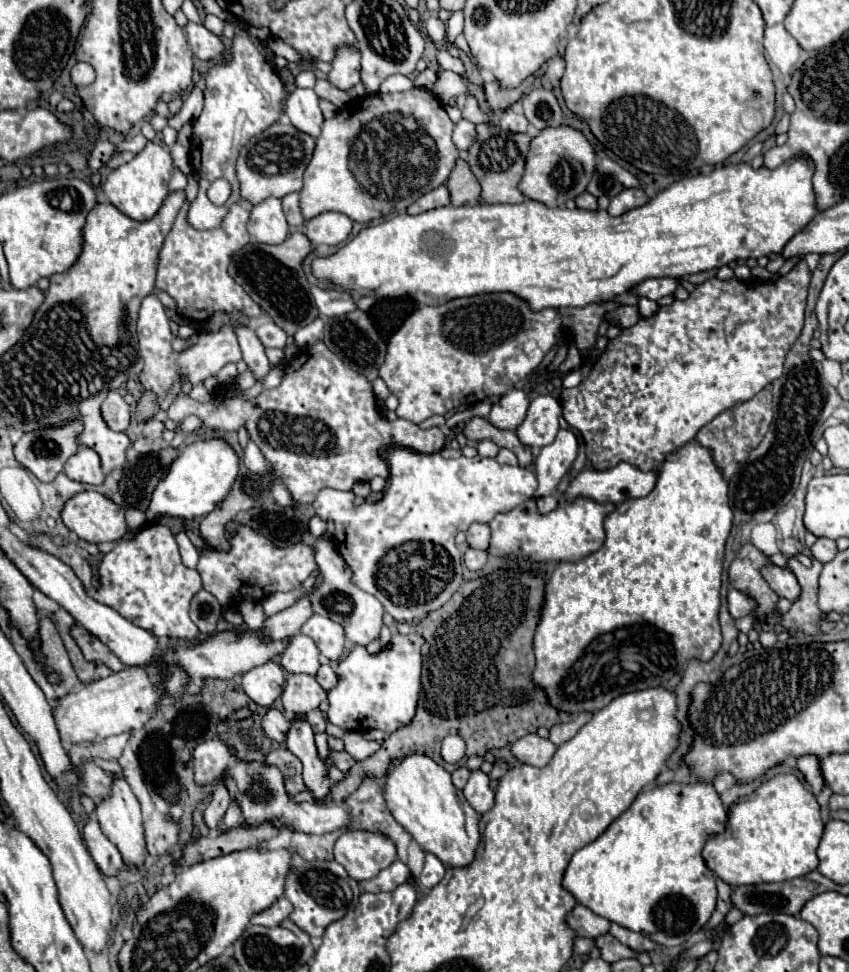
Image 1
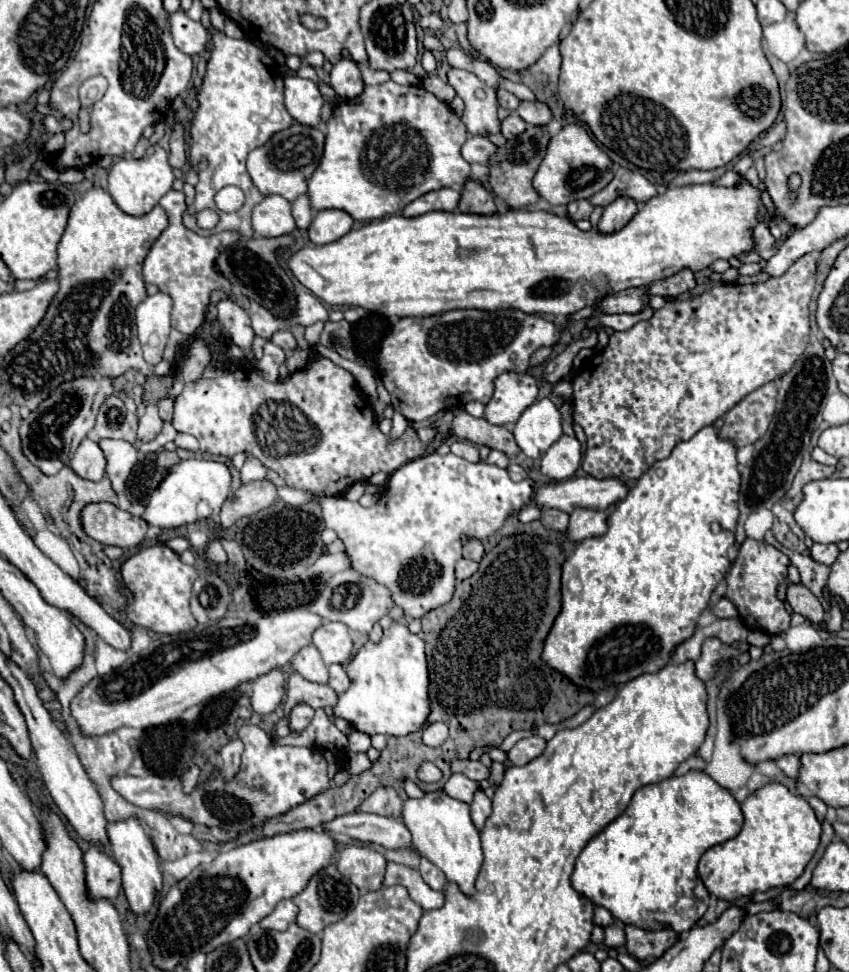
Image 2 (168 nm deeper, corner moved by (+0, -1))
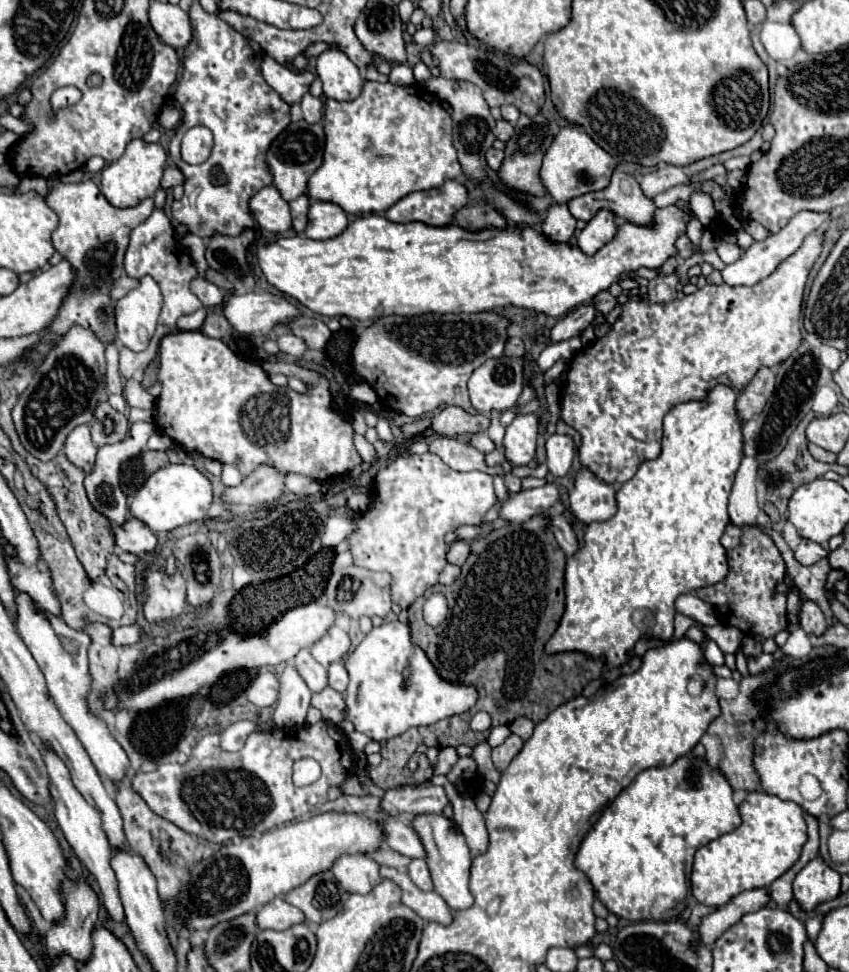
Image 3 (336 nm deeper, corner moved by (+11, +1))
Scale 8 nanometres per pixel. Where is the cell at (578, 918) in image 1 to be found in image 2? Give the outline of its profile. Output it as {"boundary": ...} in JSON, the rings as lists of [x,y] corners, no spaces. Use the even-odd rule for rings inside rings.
{"boundary":[[[596,906],[596,910],[594,910],[594,924],[596,924],[596,926],[610,926],[612,922],[614,922],[612,914],[610,914],[606,908]]]}

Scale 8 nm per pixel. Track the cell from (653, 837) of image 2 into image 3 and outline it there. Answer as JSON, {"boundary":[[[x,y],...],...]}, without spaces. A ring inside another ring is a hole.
{"boundary":[[[685,754],[671,766],[649,768],[637,774],[589,830],[581,842],[575,864],[589,876],[597,898],[609,912],[627,920],[671,920],[687,906],[689,884],[685,870],[689,872],[697,848],[735,830],[739,824],[741,816],[733,802],[733,788],[721,770],[711,768],[705,758]]]}

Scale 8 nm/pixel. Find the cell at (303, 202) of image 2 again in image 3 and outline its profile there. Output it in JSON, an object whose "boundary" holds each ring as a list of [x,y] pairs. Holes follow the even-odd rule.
{"boundary":[[[299,196],[297,200],[289,202],[289,206],[291,206],[291,216],[293,216],[293,230],[301,236],[305,232],[305,226],[307,226],[309,198],[307,196]]]}

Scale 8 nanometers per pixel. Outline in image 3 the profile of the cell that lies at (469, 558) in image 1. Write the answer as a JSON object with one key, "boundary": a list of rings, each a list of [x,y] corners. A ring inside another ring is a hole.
{"boundary":[[[447,564],[447,566],[443,568],[441,576],[439,576],[439,584],[445,584],[445,586],[453,584],[453,582],[457,580],[457,574],[459,574],[459,566],[453,566],[453,564]]]}

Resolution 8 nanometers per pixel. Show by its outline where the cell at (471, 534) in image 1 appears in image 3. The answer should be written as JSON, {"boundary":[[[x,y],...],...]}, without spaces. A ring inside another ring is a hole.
{"boundary":[[[455,540],[447,552],[447,562],[449,564],[457,564],[457,566],[463,566],[465,560],[469,556],[469,544],[467,542],[461,542],[461,540]]]}

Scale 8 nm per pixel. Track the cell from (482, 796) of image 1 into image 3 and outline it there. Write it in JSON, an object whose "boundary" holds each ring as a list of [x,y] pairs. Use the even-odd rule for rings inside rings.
{"boundary":[[[451,792],[449,798],[451,798],[453,812],[455,812],[455,822],[465,836],[471,856],[475,858],[477,854],[483,854],[489,846],[489,838],[485,830],[485,816],[477,810],[471,798],[463,798],[457,792]]]}

